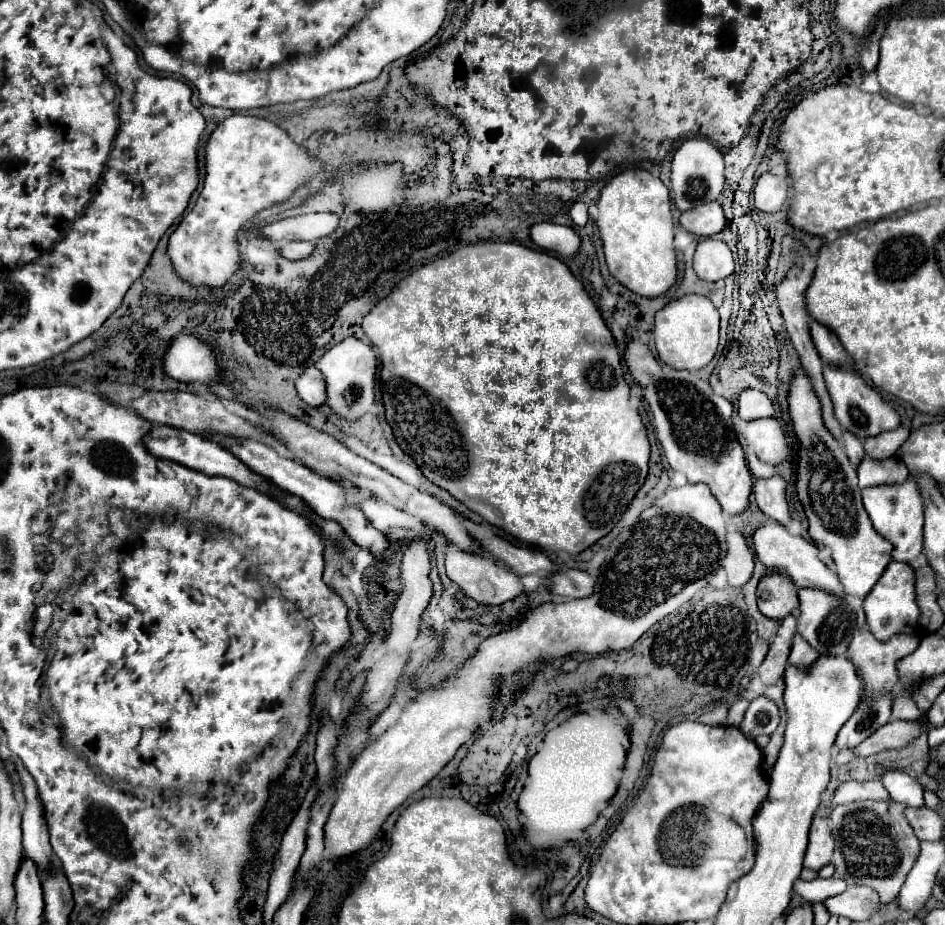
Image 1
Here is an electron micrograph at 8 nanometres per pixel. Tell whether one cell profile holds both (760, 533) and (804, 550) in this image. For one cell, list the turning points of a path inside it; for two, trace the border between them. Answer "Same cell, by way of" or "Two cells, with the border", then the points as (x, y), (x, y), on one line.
Same cell, by way of (783, 537)

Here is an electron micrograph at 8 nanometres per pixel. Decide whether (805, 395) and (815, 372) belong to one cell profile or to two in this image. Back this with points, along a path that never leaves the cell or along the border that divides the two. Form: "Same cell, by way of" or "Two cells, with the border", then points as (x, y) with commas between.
Two cells, with the border (801, 367), (811, 379), (813, 388), (821, 401), (824, 425), (835, 438), (842, 441)

